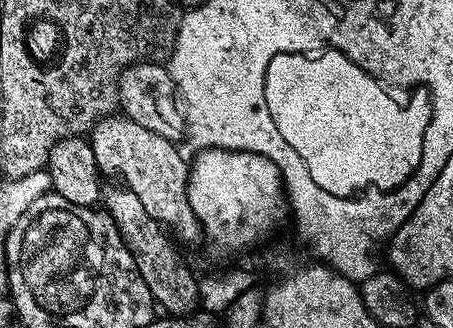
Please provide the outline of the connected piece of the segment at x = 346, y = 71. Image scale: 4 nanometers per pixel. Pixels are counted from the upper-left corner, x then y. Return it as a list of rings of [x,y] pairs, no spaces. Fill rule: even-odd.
[[[331,48],[316,55],[279,53],[267,63],[267,72],[270,73],[268,89],[270,108],[275,109],[273,116],[278,117],[278,124],[282,129],[293,135],[293,153],[297,154],[301,165],[305,165],[305,177],[309,177],[309,181],[313,181],[313,185],[317,185],[321,193],[329,193],[333,201],[353,201],[353,205],[377,205],[381,197],[393,197],[393,193],[399,193],[420,172],[421,165],[424,164],[424,140],[429,126],[433,124],[433,98],[429,93],[417,93],[417,97],[413,97],[413,101],[409,101],[405,109],[397,109],[397,105],[393,105],[393,101],[389,101],[389,97],[385,97],[385,93],[381,93],[381,89],[373,85],[373,81],[365,81],[365,77],[361,77],[361,69],[358,65],[351,59],[347,59],[347,55]]]

